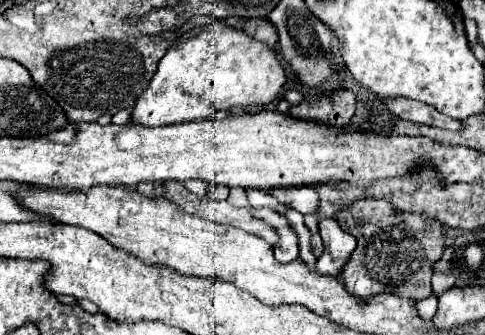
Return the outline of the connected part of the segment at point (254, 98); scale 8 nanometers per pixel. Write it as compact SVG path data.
M212 22L208 28L200 30L196 36L182 36L176 40L164 58L158 62L158 70L150 82L150 86L140 94L134 110L132 122L142 126L168 126L192 120L206 120L216 110L228 108L250 108L250 106L268 106L280 92L286 82L286 74L278 62L274 50L268 50L262 42L246 36L242 30L230 28L224 22Z

